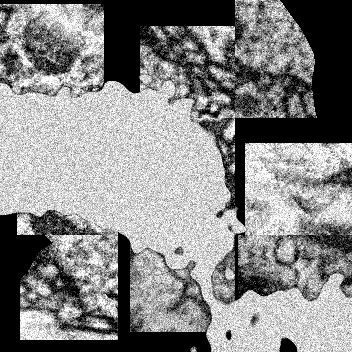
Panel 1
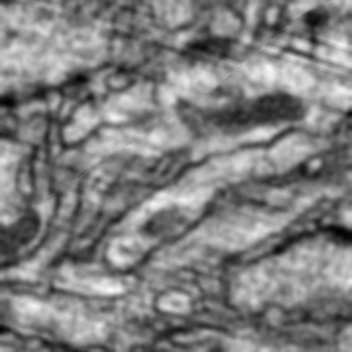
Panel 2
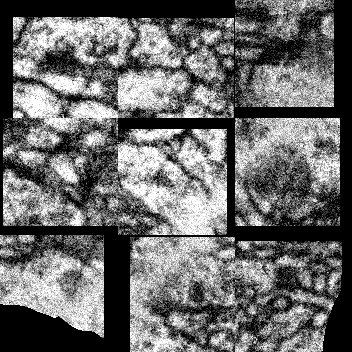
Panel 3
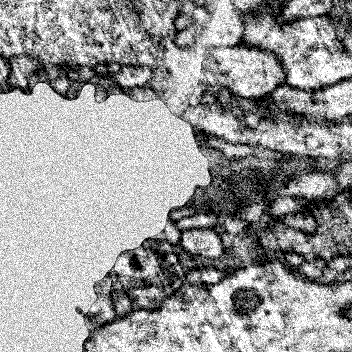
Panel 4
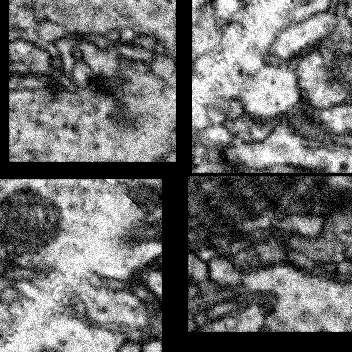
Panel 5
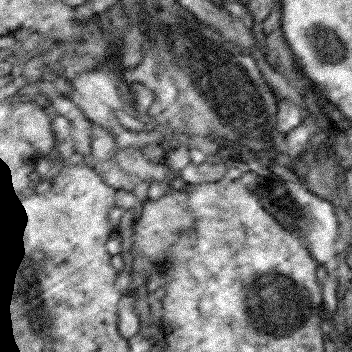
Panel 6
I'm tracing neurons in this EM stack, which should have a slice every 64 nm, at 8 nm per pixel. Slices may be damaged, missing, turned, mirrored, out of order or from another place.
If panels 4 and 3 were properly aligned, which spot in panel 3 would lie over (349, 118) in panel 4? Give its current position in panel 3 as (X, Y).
(22, 115)

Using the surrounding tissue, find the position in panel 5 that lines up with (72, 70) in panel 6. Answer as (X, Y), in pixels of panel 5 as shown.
(306, 66)

